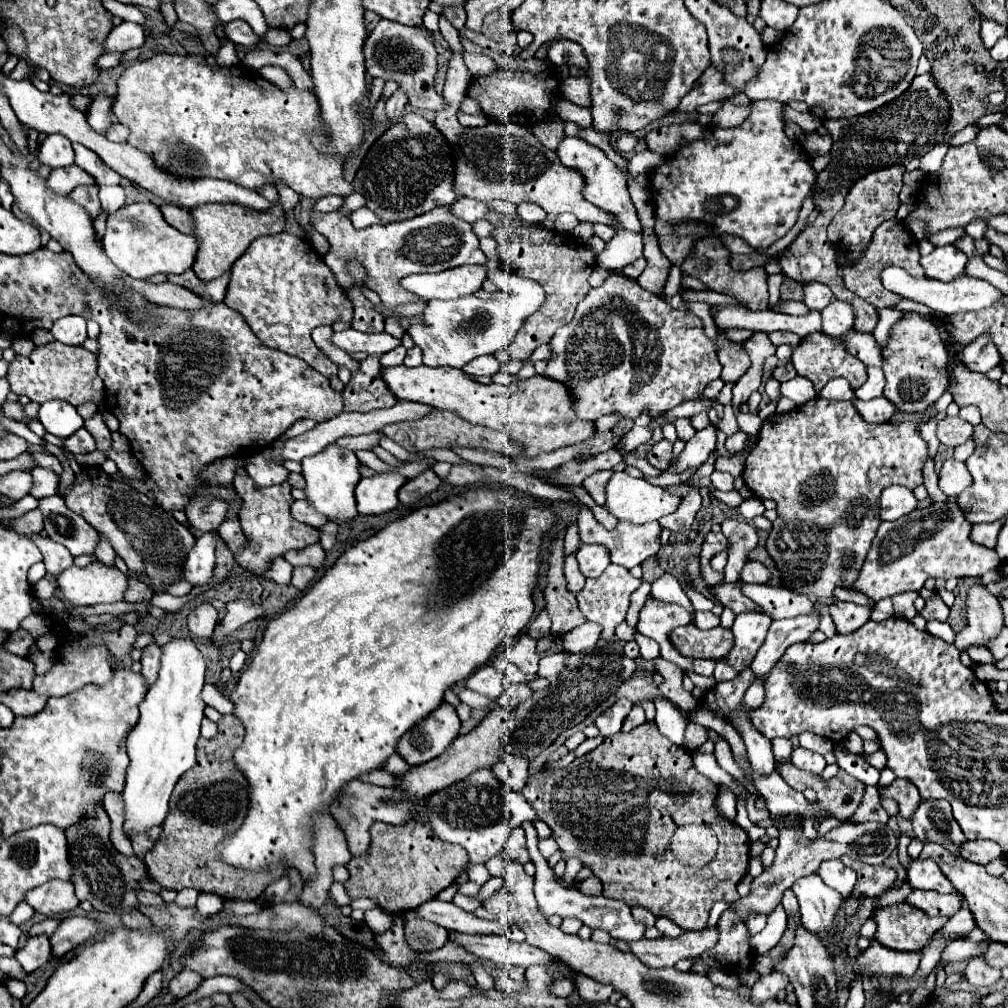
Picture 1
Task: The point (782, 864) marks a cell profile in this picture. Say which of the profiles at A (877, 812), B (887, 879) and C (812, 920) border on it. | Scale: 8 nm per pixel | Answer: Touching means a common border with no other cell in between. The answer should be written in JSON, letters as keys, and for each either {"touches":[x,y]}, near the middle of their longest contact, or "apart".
{"A":{"touches":[868,821]},"B":{"touches":[859,860]},"C":{"touches":[802,877]}}

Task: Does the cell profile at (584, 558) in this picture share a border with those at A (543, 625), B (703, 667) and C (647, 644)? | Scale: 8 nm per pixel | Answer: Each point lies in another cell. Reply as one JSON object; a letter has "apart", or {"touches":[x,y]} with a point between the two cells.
{"A":"apart","B":"apart","C":"apart"}

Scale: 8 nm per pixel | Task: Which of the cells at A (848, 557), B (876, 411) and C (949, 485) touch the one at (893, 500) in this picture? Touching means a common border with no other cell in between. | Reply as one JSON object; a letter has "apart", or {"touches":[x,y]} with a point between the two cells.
{"A":{"touches":[883,490]},"B":"apart","C":"apart"}

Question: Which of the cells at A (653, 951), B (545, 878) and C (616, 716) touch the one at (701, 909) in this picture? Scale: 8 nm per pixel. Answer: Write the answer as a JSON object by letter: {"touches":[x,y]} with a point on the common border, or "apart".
{"A":{"touches":[694,930]},"B":{"touches":[617,899]},"C":{"touches":[613,734]}}

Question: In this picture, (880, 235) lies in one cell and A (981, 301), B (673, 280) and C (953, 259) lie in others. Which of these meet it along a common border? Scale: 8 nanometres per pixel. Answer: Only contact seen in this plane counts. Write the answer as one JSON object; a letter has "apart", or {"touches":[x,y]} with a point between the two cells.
{"A":{"touches":[903,269]},"B":"apart","C":{"touches":[921,266]}}

